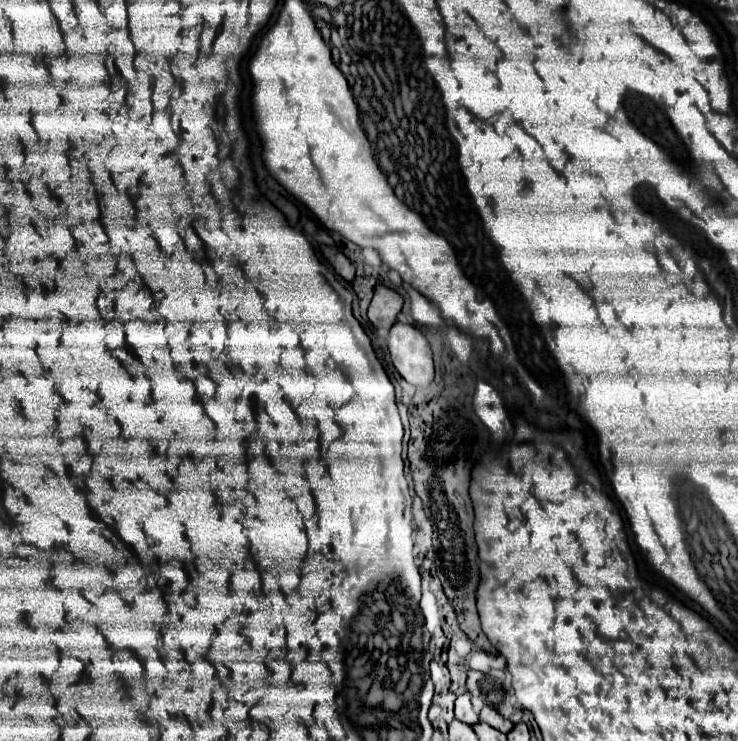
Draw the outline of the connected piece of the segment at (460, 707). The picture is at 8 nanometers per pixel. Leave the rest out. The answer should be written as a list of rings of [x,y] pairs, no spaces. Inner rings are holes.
[[[469,701],[457,703],[457,719],[465,721],[465,723],[469,723],[469,725],[473,725],[473,723],[479,721],[479,719],[477,719],[477,713],[473,711],[473,705],[469,705]]]

